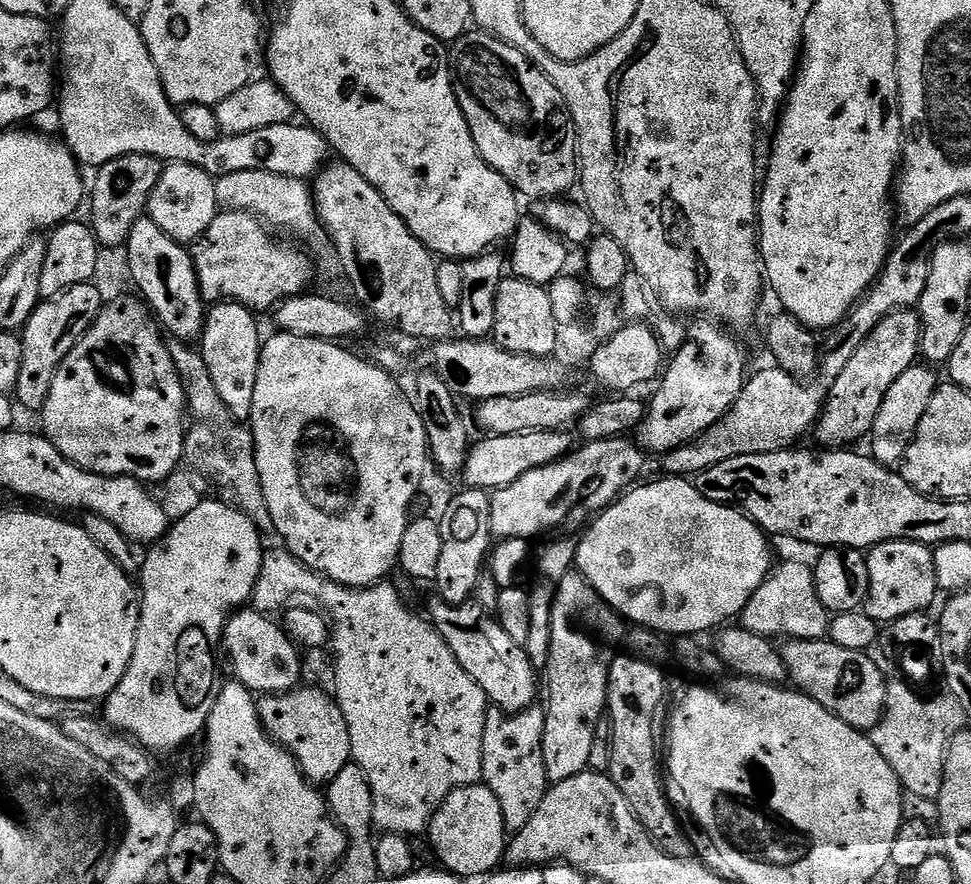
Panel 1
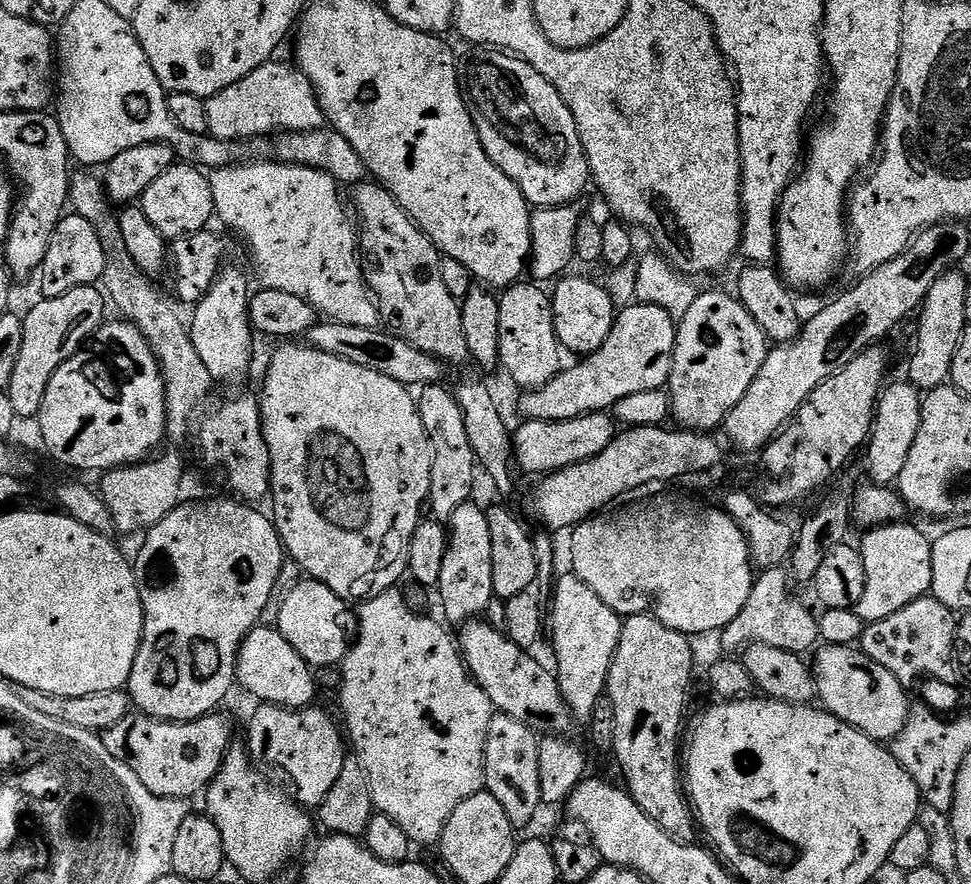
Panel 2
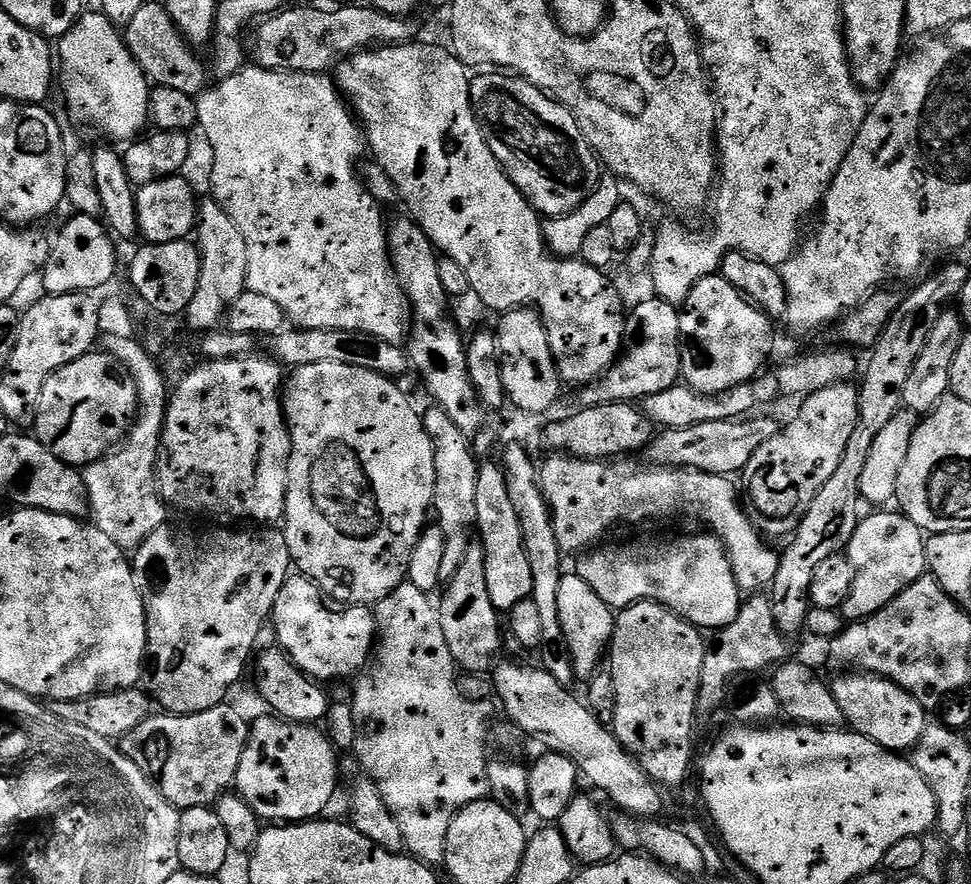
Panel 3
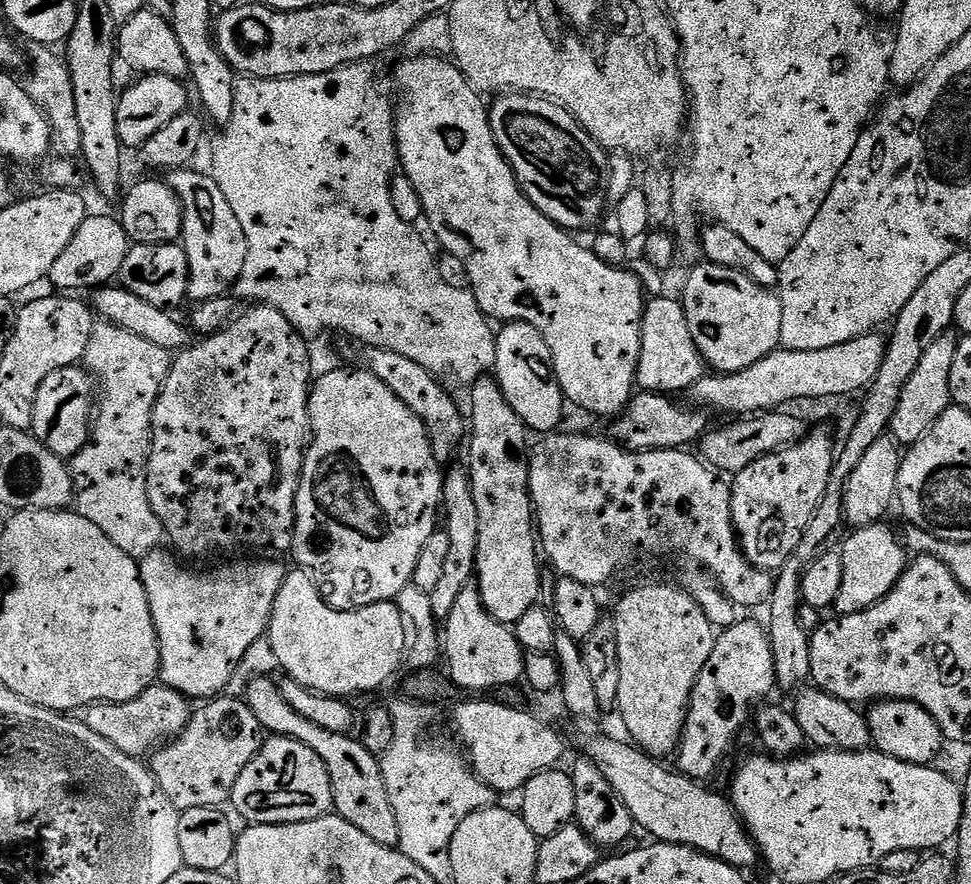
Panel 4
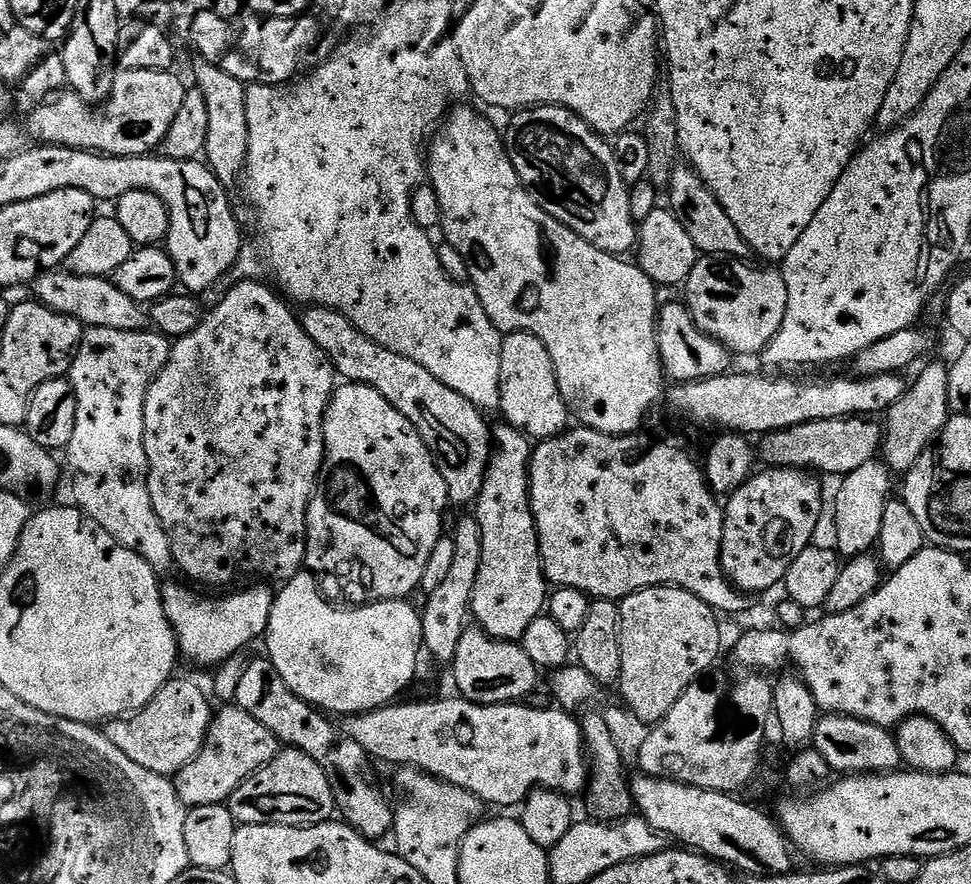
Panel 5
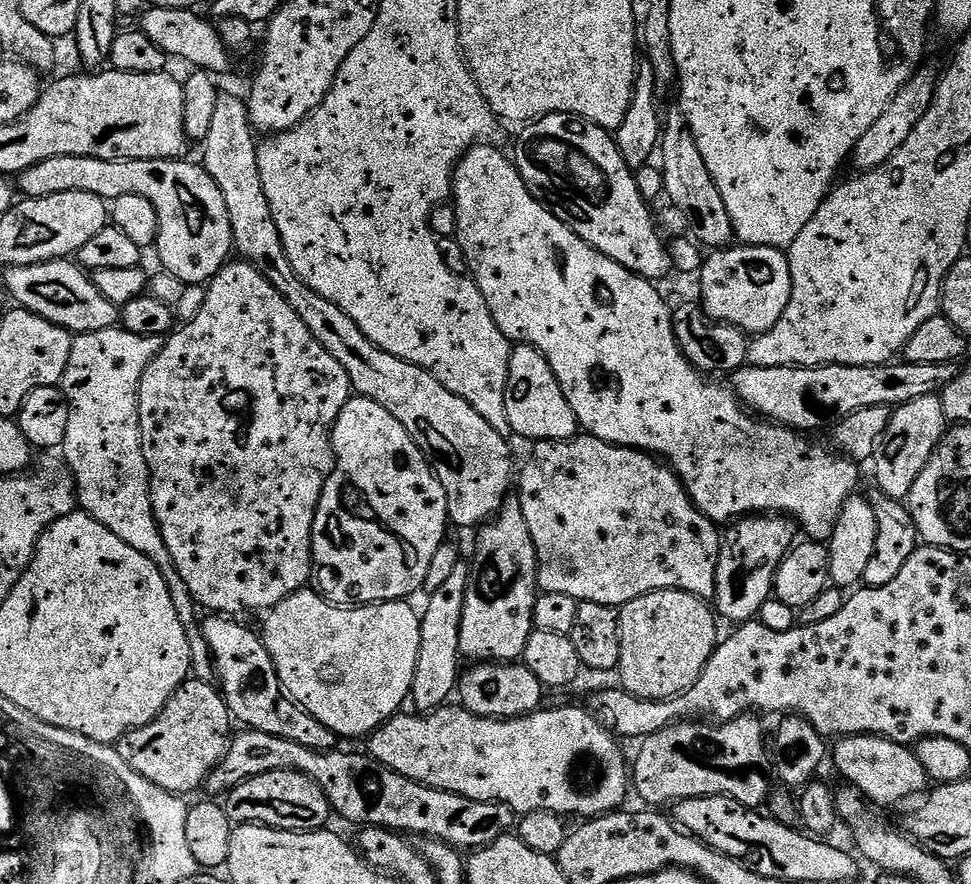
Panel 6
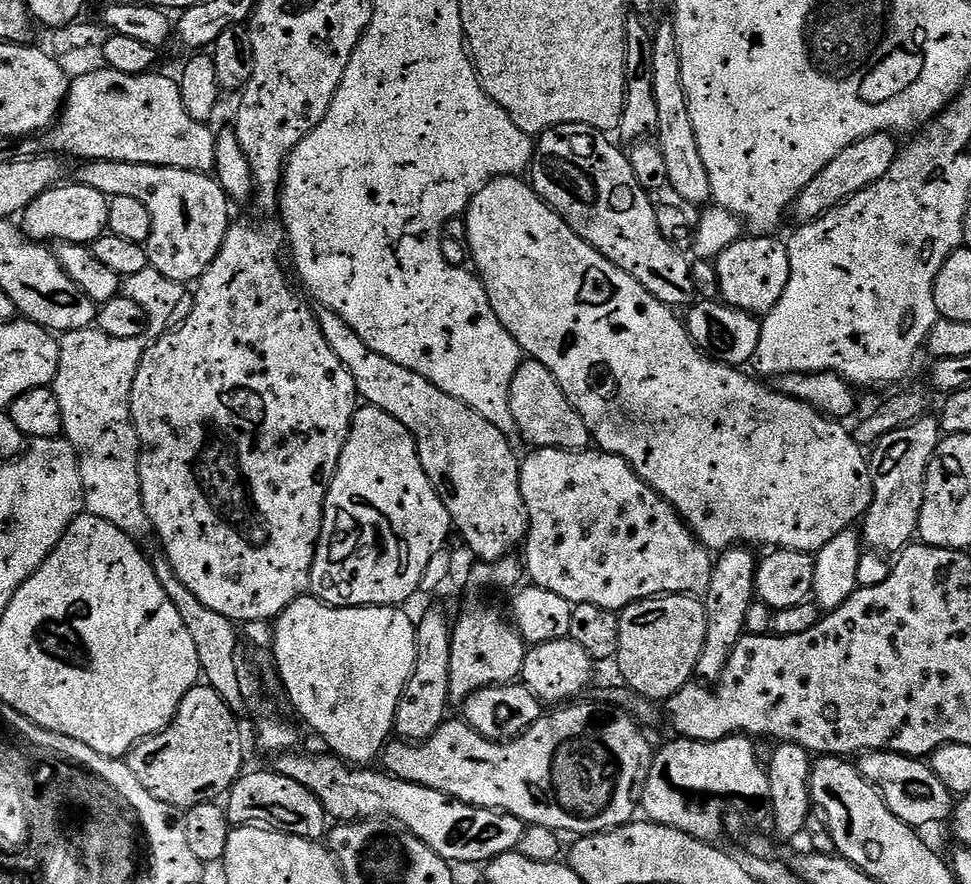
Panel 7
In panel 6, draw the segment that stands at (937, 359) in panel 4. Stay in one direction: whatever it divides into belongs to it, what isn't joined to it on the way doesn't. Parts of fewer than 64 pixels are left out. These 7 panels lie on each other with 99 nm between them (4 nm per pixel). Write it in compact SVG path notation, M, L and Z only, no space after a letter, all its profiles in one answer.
M939 395L914 398L914 402L899 405L893 411L882 438L878 438L870 461L872 472L876 475L875 487L881 488L892 499L907 501L918 474L922 474L945 431L944 401Z

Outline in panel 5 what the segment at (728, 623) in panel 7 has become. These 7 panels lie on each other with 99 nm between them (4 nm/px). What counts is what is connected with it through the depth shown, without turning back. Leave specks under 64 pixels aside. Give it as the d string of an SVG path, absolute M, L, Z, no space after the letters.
M769 467L764 471L768 472L757 471L749 476L723 505L720 564L732 587L745 594L764 592L783 581L792 557L813 543L812 535L824 508L824 496L815 475L799 468Z

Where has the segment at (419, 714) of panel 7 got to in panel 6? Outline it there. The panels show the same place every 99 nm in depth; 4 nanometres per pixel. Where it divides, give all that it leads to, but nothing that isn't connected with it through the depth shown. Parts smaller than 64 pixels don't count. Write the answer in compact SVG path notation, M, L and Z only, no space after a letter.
M460 563L450 574L450 579L434 590L428 597L428 605L420 616L420 649L418 666L414 670L414 682L410 704L420 714L427 714L443 708L453 699L462 675L462 657L460 654L460 631L462 630L462 610L466 606L466 594L470 583L470 568L467 563Z

